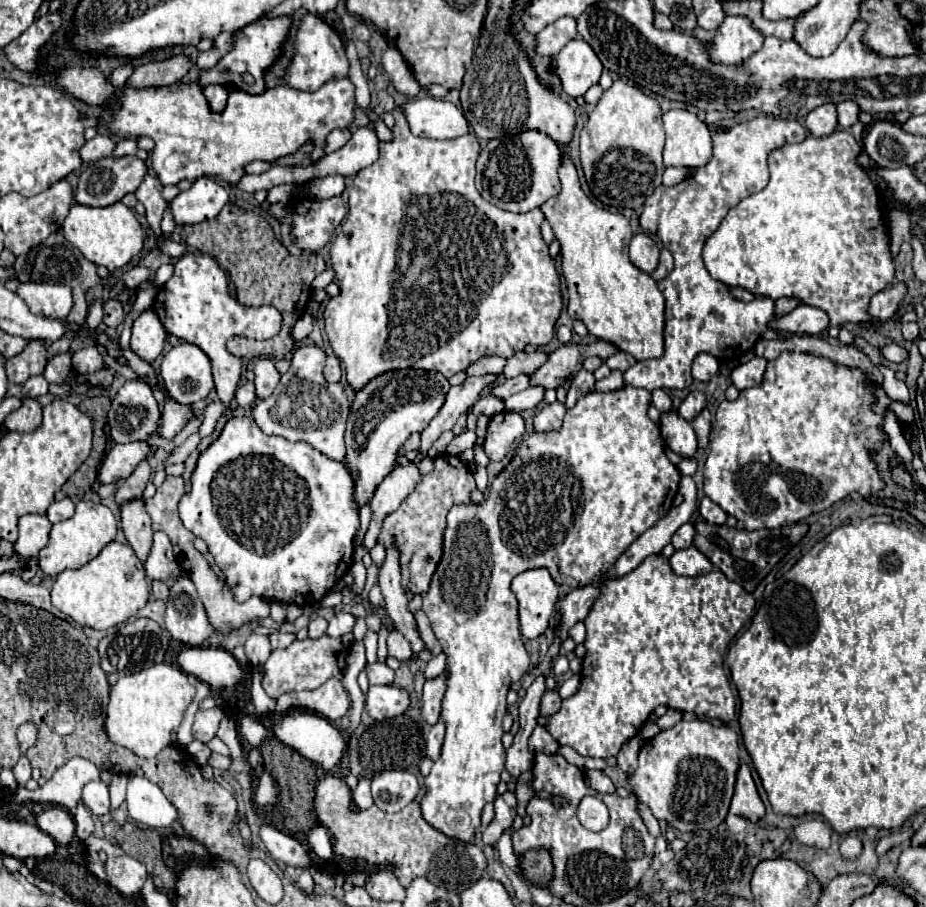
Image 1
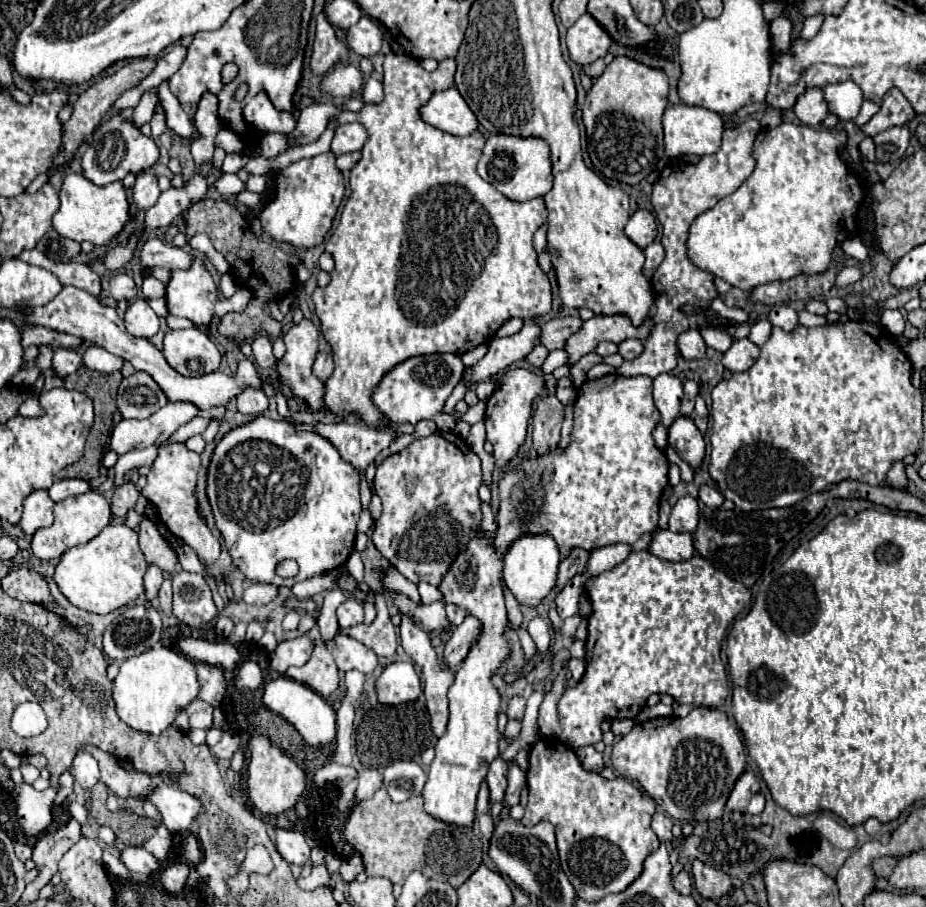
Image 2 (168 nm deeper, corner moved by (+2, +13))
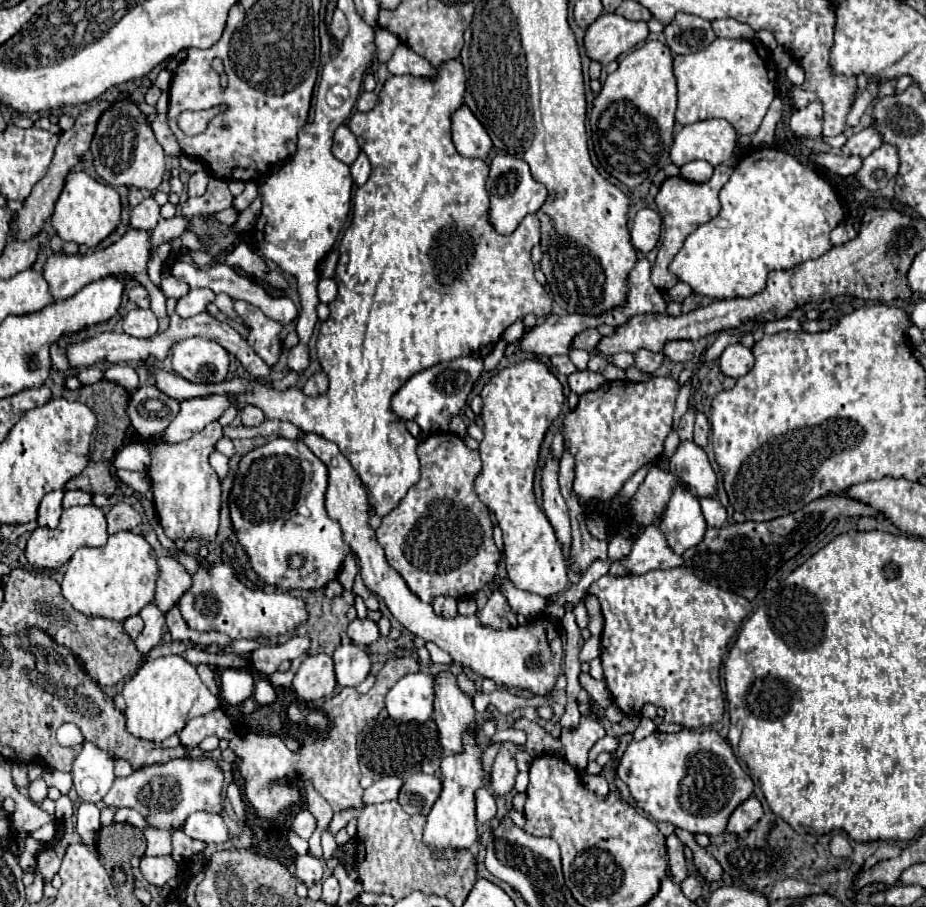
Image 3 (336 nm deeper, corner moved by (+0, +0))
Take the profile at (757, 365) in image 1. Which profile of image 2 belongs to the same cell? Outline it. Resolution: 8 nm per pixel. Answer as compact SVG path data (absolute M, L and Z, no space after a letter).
M743 338L733 342L733 346L723 354L721 362L731 372L745 372L757 362L757 358L759 358L759 348L751 340Z

